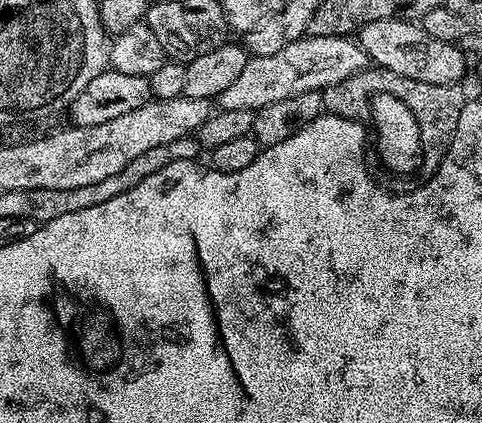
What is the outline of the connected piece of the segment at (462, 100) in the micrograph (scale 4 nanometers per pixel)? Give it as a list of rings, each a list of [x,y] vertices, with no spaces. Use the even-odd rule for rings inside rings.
[[[369,66],[363,72],[355,72],[350,78],[338,82],[334,86],[323,89],[324,112],[334,116],[352,116],[360,107],[367,105],[376,95],[396,95],[398,99],[415,113],[421,130],[421,146],[423,156],[419,175],[427,178],[436,173],[442,162],[450,142],[454,138],[454,130],[458,126],[458,118],[466,103],[466,95],[459,83],[450,85],[430,85],[427,82],[414,81],[413,78],[402,77],[401,74],[388,72],[384,68]]]

